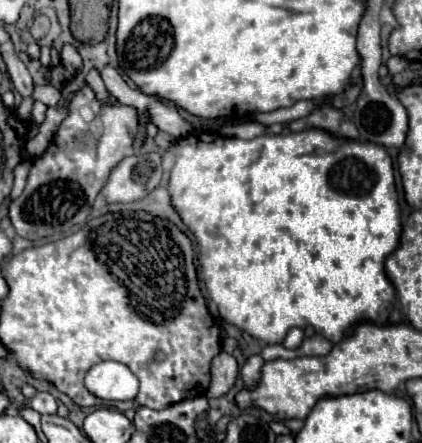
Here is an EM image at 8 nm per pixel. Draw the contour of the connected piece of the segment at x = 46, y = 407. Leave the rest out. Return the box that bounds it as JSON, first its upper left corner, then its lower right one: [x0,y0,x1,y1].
[22,392,58,415]

